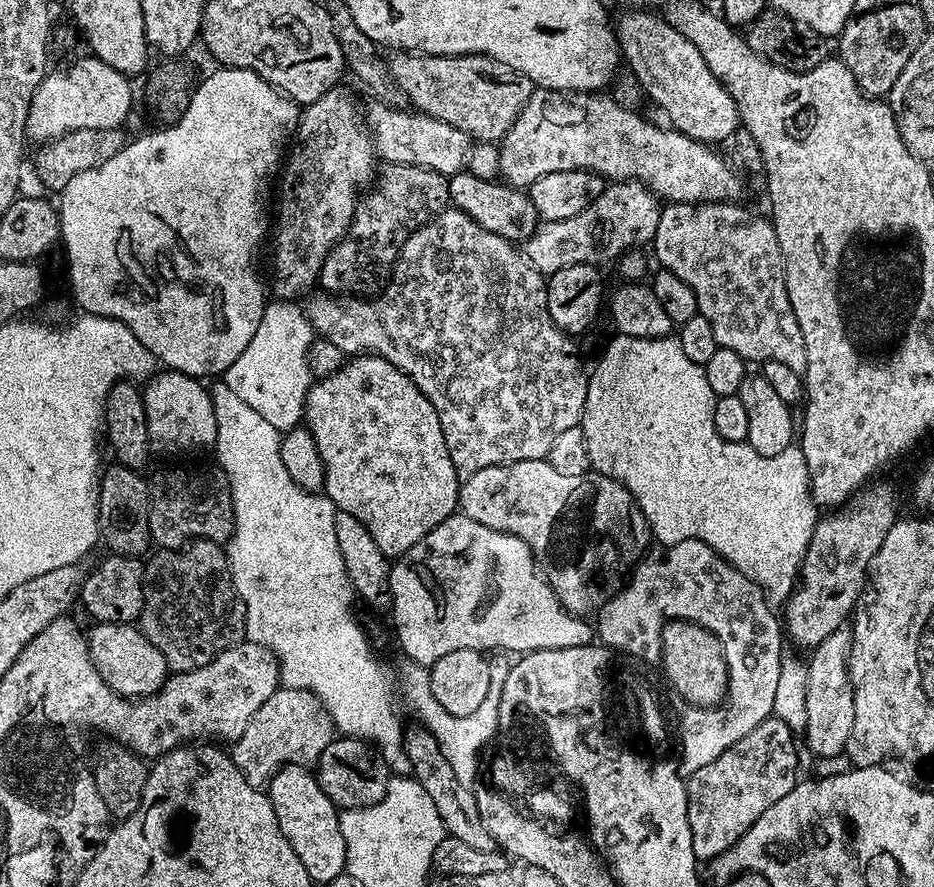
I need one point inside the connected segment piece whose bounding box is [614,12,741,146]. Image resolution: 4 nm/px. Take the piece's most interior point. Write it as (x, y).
(668, 67)

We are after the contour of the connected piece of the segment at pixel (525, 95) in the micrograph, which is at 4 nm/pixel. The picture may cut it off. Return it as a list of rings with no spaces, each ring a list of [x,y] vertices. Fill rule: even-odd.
[[[414,52],[393,56],[392,77],[408,95],[411,107],[462,130],[476,142],[503,140],[534,91],[526,74],[489,56],[425,56]]]

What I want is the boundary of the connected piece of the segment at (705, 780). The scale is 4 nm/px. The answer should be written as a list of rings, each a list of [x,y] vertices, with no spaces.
[[[769,718],[754,726],[754,730],[750,730],[746,738],[737,742],[735,748],[714,758],[714,762],[702,766],[702,770],[690,773],[686,780],[688,817],[690,838],[697,861],[711,862],[718,854],[730,850],[730,846],[734,846],[734,842],[738,842],[738,838],[742,838],[742,834],[746,834],[746,830],[750,830],[750,826],[754,826],[754,822],[758,822],[758,818],[762,818],[762,814],[766,814],[766,810],[770,810],[770,806],[778,802],[778,798],[786,798],[786,794],[794,790],[798,783],[796,767],[800,764],[800,756],[796,753],[796,740],[797,737],[790,730],[790,726],[786,726],[786,722]]]

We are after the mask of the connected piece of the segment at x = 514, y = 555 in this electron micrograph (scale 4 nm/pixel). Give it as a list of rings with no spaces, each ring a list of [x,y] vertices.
[[[454,514],[446,518],[430,534],[426,534],[417,544],[410,546],[402,555],[395,557],[391,561],[389,570],[389,588],[392,591],[392,609],[390,618],[396,623],[396,640],[400,643],[400,648],[405,652],[407,659],[413,664],[430,666],[438,662],[446,654],[454,650],[485,650],[484,648],[496,648],[492,650],[503,650],[505,653],[523,654],[526,652],[537,652],[538,650],[558,650],[559,648],[573,648],[574,646],[586,646],[593,643],[594,628],[587,619],[576,616],[573,612],[568,612],[562,602],[554,594],[544,574],[536,564],[536,559],[532,556],[532,551],[526,544],[516,536],[511,536],[498,530],[490,530],[490,526],[482,526],[474,522],[474,518],[463,514]]]

